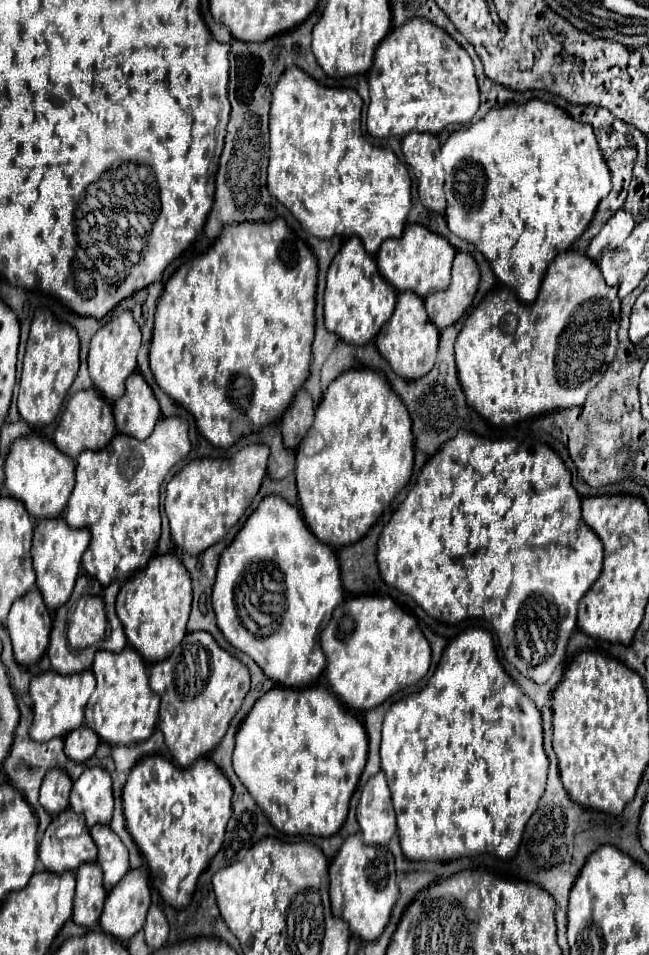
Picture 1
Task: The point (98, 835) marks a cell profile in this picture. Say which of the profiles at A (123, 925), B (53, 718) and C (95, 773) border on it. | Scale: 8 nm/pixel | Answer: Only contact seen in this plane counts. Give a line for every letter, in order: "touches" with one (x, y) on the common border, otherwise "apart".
A: touches (119, 880)
B: apart
C: touches (97, 823)

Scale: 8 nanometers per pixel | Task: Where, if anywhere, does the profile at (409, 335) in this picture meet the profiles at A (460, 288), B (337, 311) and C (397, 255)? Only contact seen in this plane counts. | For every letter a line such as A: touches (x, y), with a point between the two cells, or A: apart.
A: touches (428, 316)
B: touches (389, 318)
C: touches (412, 292)

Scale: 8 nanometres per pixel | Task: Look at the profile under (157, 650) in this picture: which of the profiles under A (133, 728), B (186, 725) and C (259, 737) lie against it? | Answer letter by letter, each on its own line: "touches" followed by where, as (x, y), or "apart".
A: touches (138, 653)
B: touches (171, 652)
C: apart

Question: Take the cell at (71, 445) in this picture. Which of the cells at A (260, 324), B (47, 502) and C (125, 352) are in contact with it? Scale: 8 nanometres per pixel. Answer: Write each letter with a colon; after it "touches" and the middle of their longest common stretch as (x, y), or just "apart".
A: apart
B: touches (62, 451)
C: touches (102, 395)

